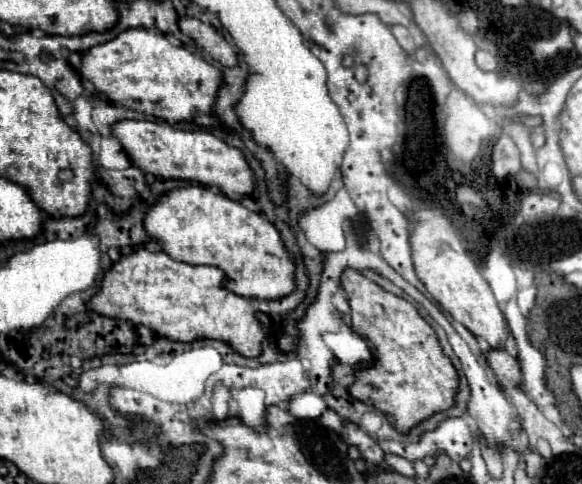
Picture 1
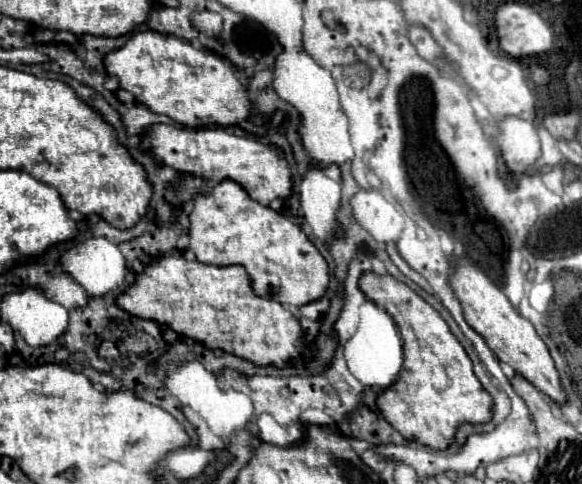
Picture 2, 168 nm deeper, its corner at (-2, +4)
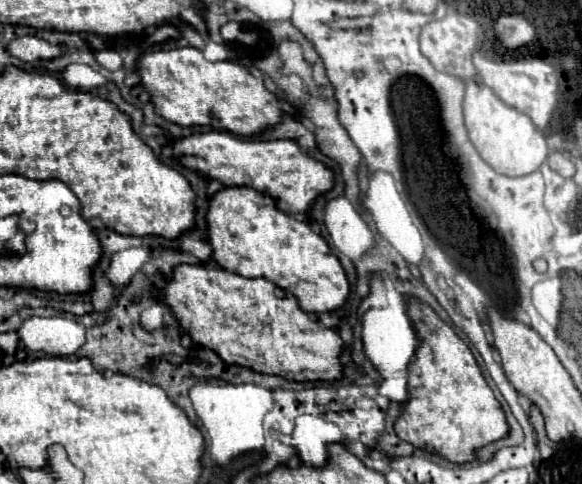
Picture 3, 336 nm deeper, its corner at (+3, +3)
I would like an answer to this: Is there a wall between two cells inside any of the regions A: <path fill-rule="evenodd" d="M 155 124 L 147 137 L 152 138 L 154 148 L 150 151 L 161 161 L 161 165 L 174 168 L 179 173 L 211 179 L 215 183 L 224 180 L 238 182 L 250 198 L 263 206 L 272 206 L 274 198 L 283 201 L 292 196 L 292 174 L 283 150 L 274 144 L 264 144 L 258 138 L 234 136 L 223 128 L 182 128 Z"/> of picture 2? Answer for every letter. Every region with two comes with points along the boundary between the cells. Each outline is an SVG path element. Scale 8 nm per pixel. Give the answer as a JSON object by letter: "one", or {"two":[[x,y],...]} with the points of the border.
{"A":"one"}

